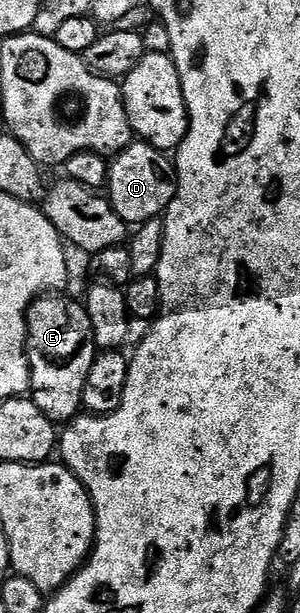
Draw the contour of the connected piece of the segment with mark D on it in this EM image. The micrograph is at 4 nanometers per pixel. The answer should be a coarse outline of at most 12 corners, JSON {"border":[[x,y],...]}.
{"border":[[136,141],[111,160],[108,200],[127,225],[161,218],[178,190],[165,152]]}

